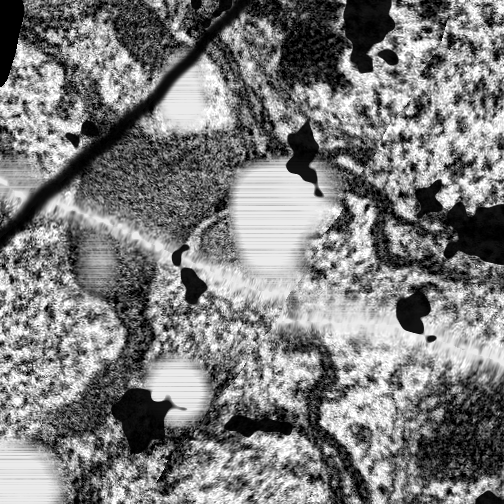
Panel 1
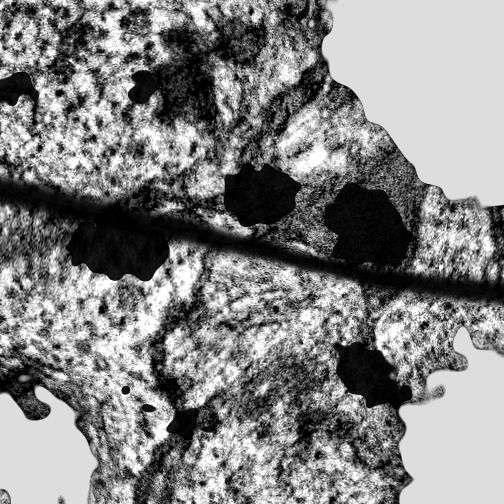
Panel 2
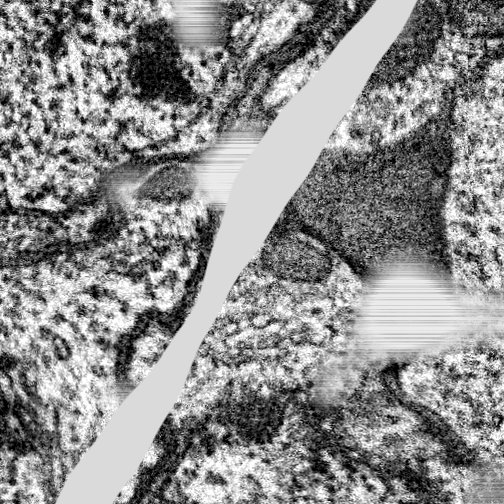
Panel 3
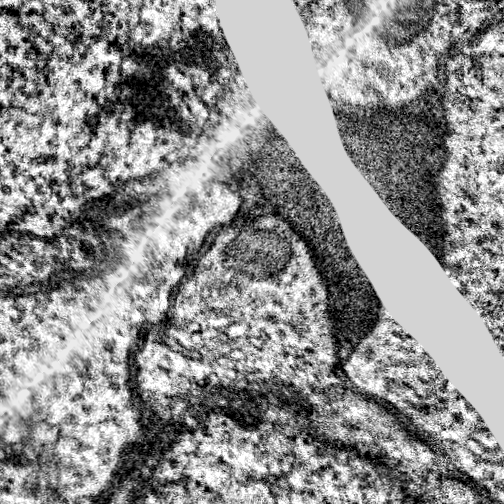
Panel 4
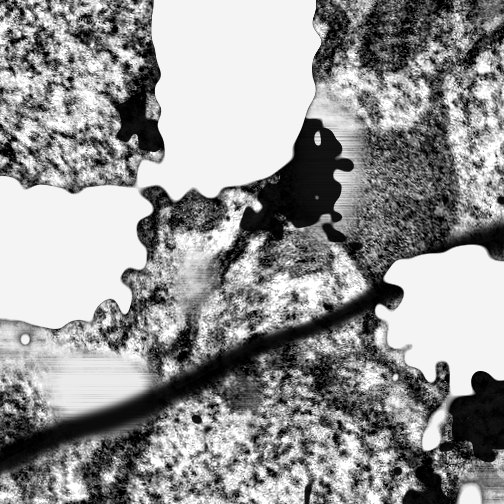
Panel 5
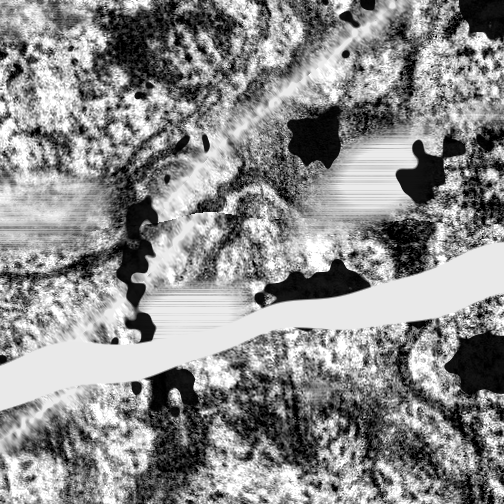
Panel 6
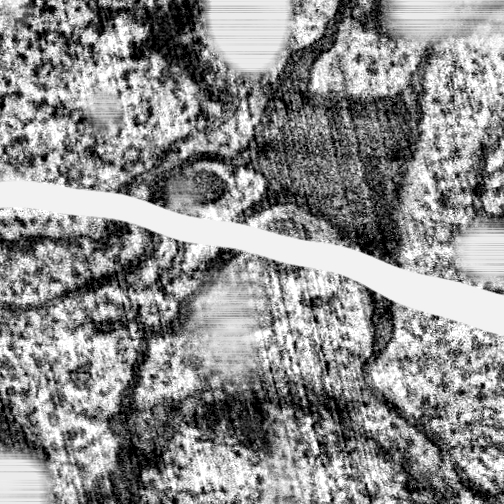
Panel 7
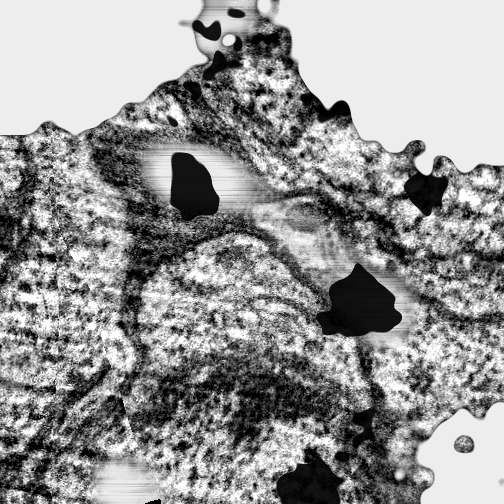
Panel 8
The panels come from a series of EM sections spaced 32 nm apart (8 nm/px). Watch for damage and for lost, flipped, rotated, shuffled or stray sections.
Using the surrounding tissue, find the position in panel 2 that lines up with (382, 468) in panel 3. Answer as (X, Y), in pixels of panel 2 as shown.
(353, 433)

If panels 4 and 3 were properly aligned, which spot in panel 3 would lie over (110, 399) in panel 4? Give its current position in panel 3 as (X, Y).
(93, 384)

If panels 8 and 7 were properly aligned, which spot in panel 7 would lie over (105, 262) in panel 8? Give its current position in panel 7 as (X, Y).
(413, 240)

